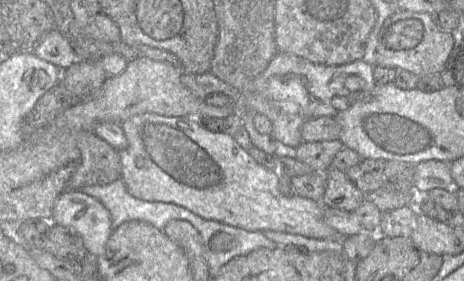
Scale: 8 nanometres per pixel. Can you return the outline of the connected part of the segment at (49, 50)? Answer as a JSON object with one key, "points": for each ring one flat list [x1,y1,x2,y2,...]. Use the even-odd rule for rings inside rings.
{"points":[[56,28,47,33,37,45,34,55,62,70,68,69,76,60,70,41]]}

